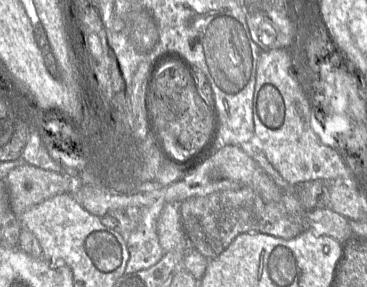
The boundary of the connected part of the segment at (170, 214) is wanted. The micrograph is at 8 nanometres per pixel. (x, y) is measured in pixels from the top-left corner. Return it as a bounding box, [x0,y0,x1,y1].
[157,203,189,252]

